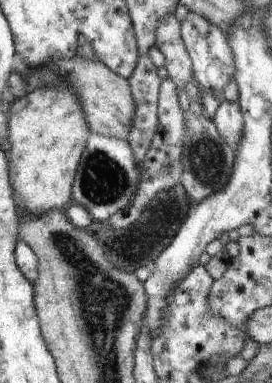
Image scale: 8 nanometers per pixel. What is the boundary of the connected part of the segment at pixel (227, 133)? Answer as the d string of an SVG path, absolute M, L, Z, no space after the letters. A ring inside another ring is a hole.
M221 97L218 109L211 120L216 124L223 140L226 140L233 148L236 147L243 130L240 106L236 102L230 102Z

